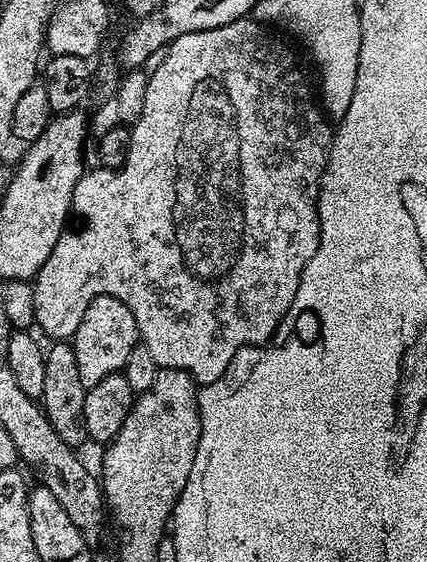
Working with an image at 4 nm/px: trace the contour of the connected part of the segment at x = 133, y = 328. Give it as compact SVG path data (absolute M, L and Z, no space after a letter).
M116 296L93 298L73 337L81 386L92 388L97 386L97 382L101 382L101 378L109 378L109 374L122 372L125 362L129 362L133 346L137 343L140 343L139 327L133 318L133 310L129 310L129 306L125 306L125 302L121 302Z

